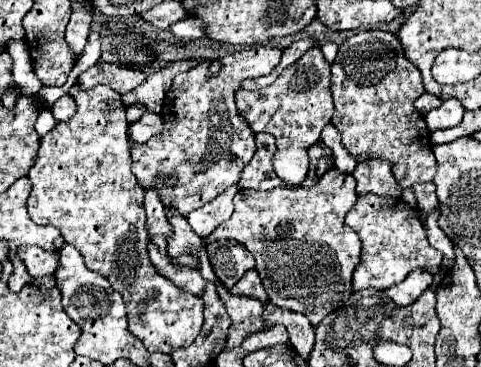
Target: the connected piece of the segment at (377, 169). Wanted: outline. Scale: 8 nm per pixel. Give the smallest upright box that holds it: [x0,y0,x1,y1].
[352,158,402,198]

